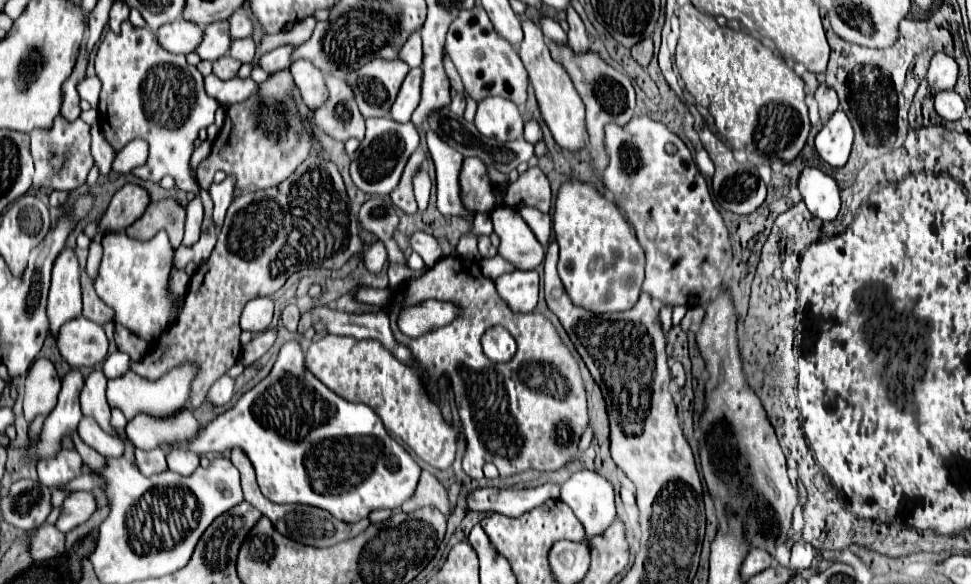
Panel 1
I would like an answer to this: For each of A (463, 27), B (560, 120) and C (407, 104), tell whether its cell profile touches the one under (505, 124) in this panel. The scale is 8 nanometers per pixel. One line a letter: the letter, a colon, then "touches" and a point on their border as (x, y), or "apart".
A: touches (500, 96)
B: apart
C: apart

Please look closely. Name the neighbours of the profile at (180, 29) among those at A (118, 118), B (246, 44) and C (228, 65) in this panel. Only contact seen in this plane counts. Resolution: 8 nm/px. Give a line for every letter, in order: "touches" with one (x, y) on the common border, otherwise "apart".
A: touches (165, 49)
B: apart
C: apart

